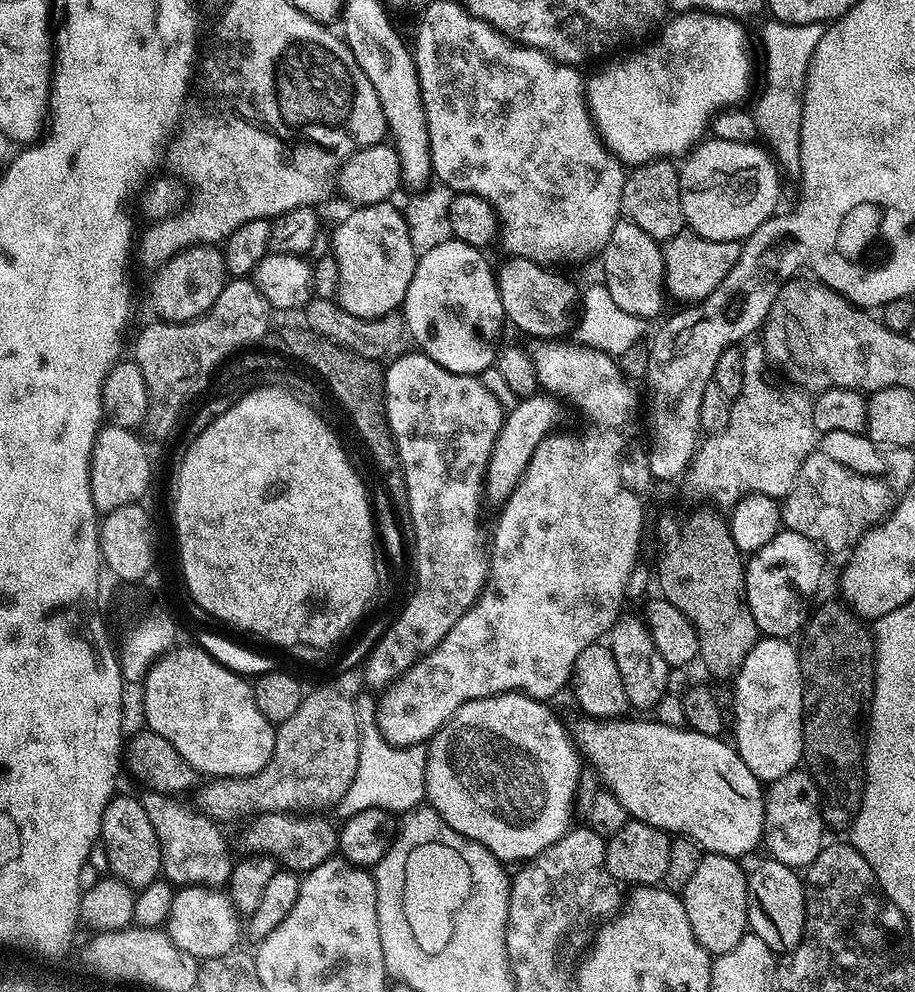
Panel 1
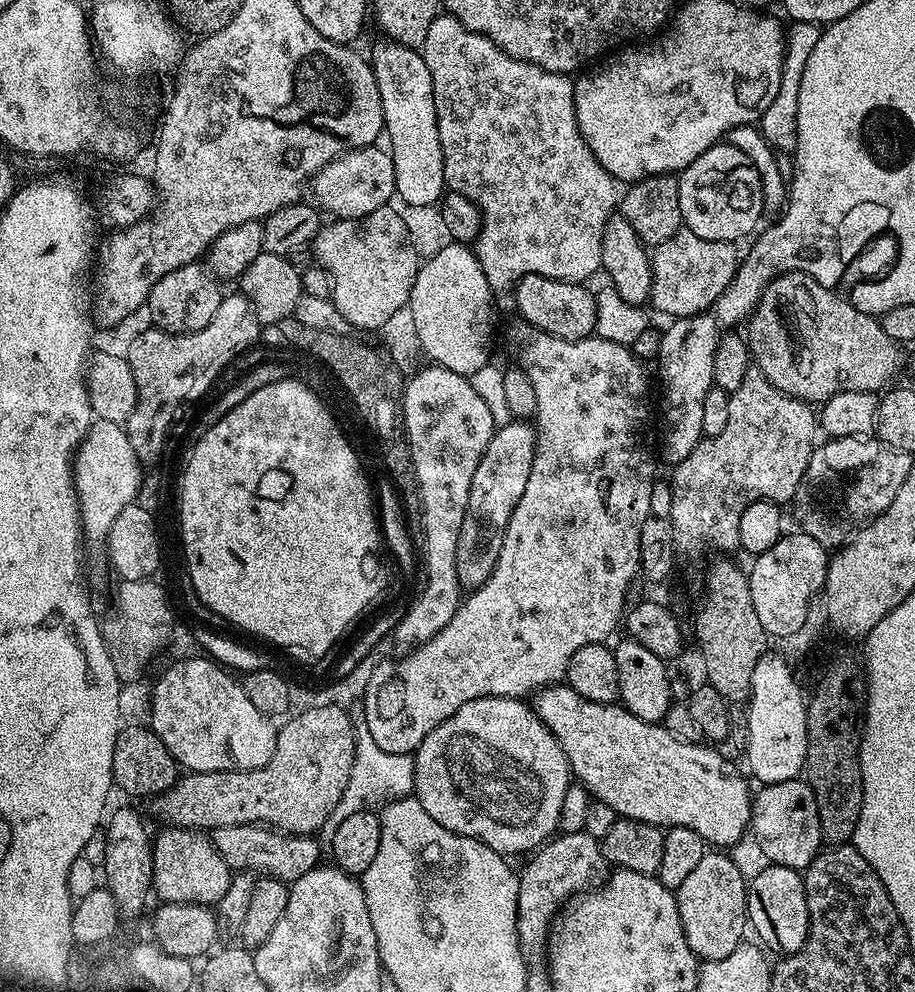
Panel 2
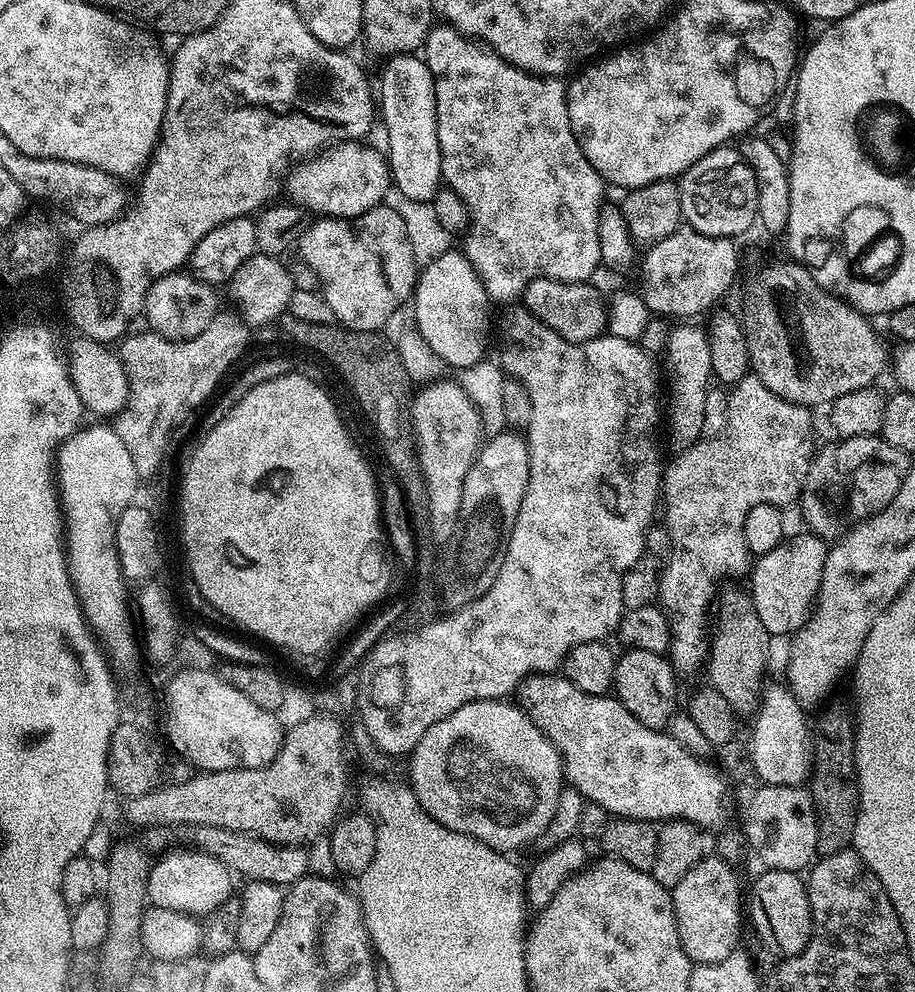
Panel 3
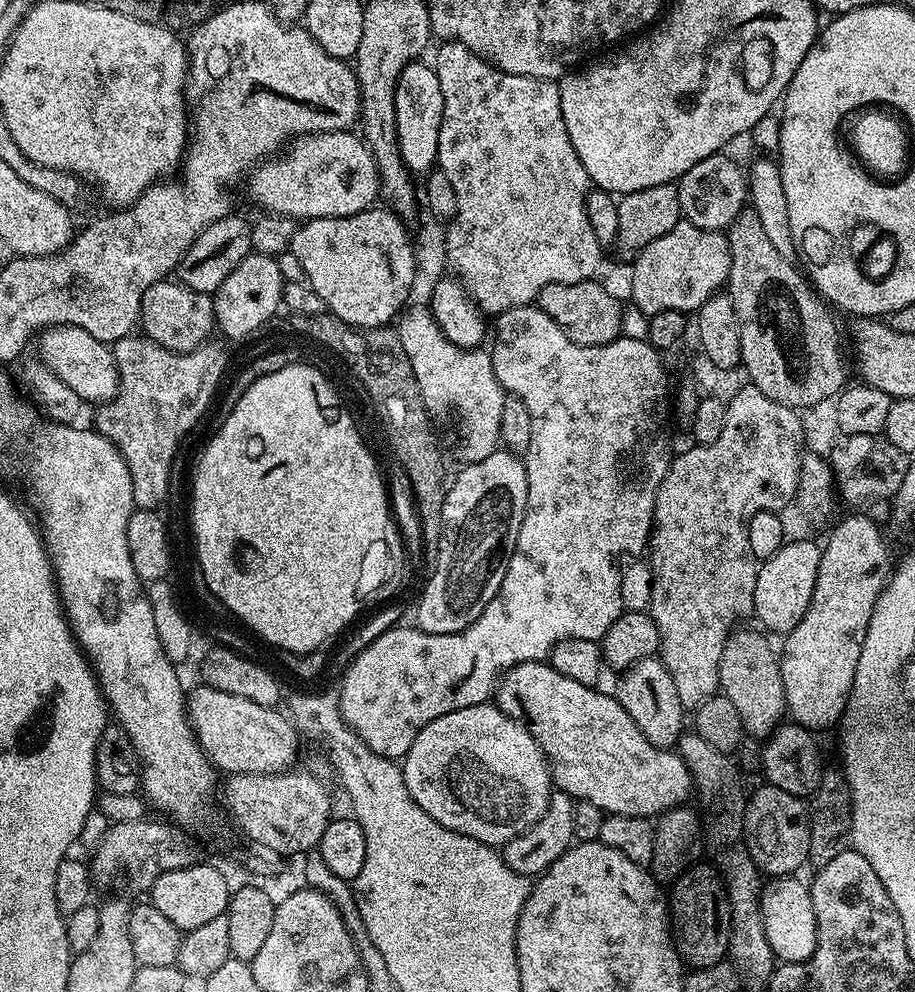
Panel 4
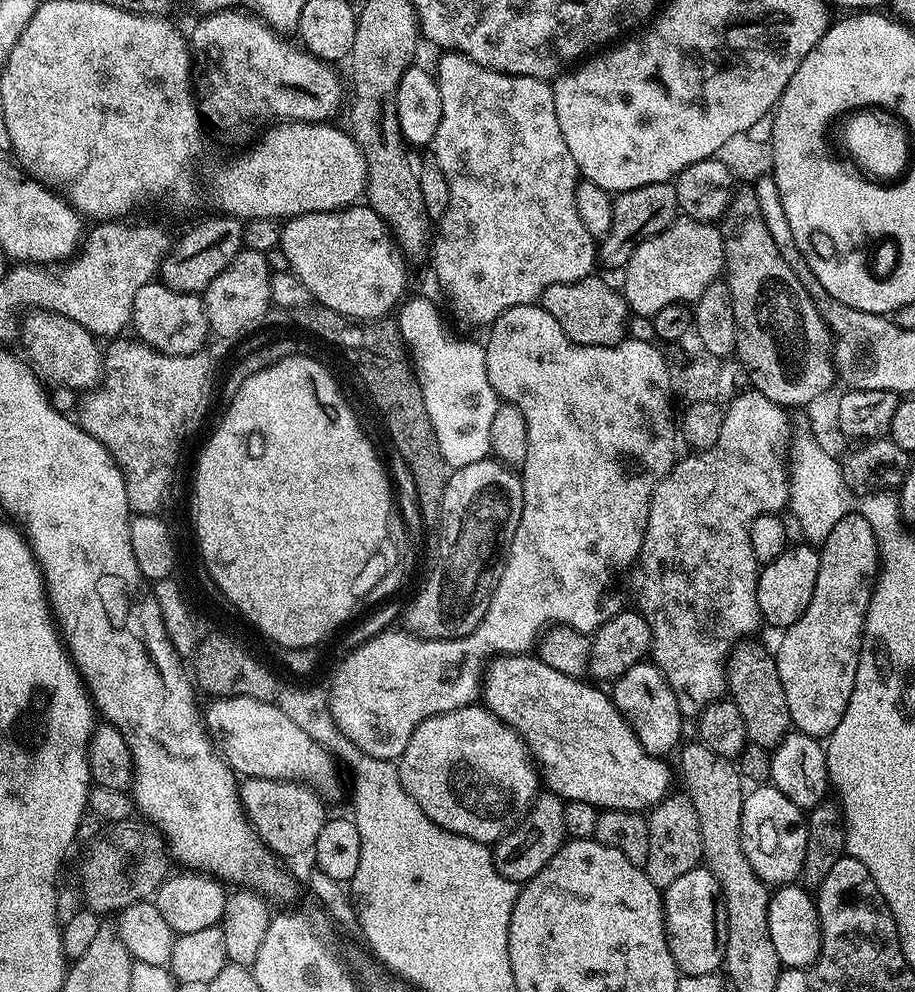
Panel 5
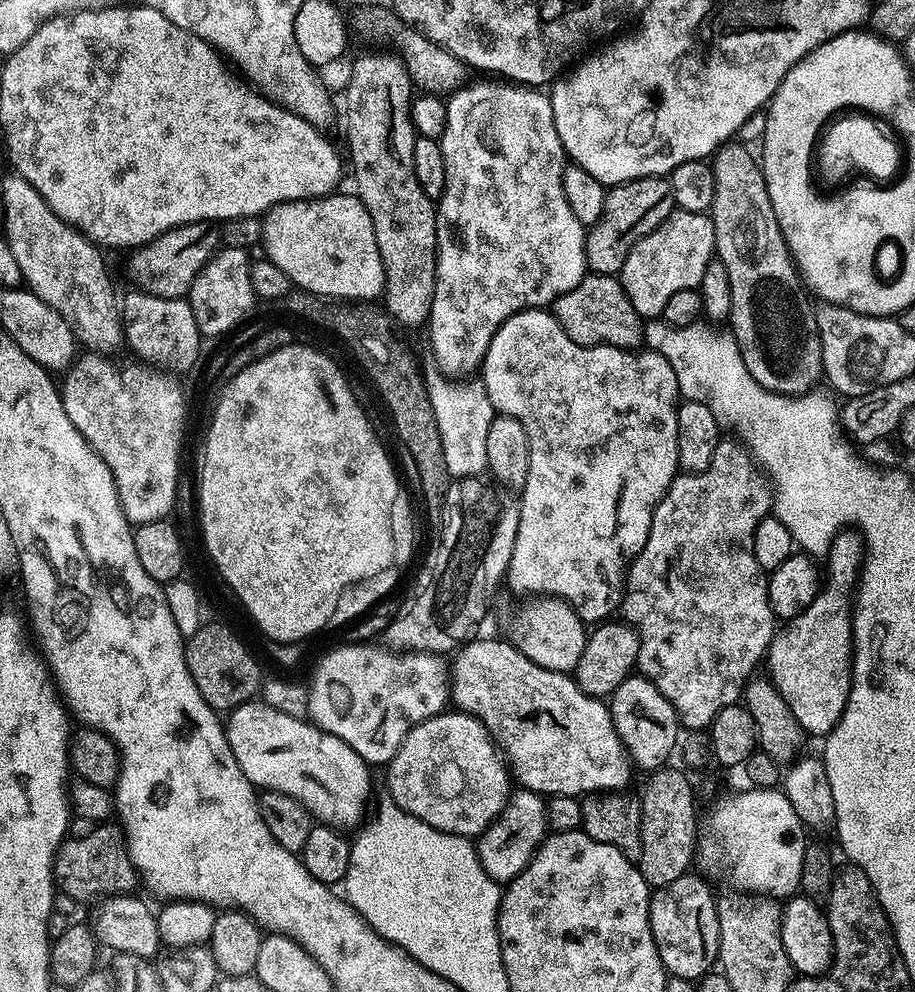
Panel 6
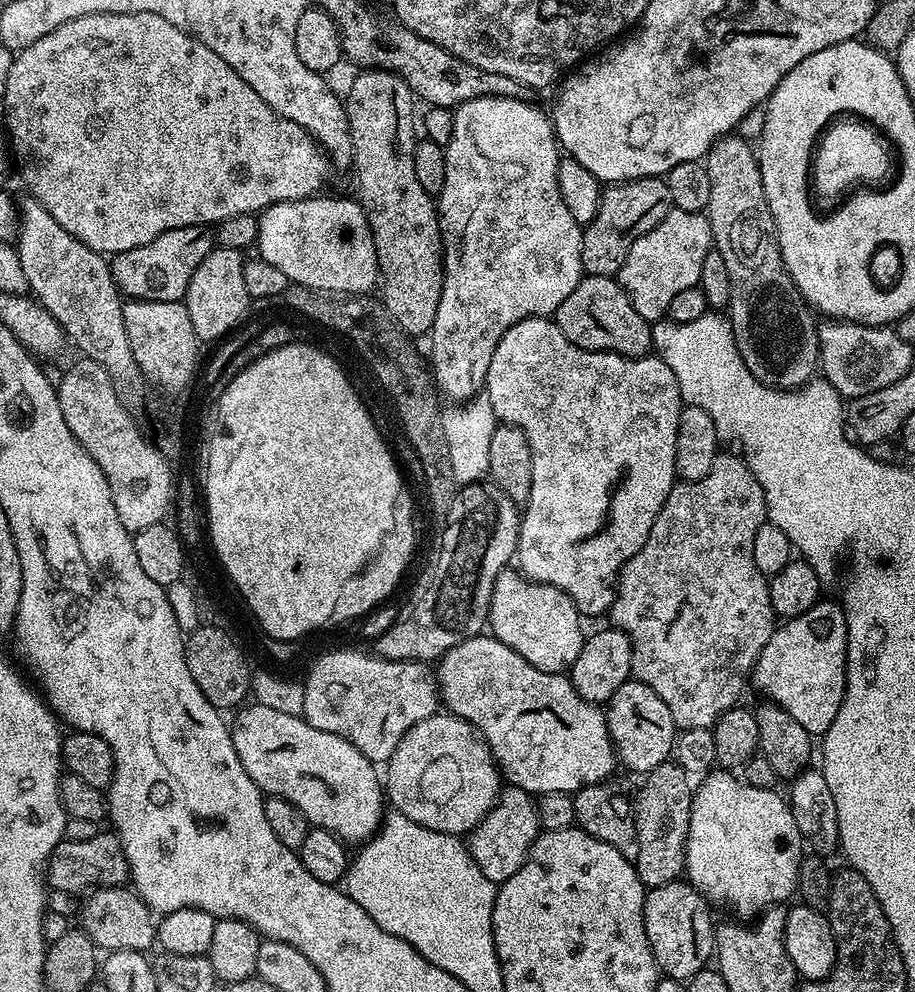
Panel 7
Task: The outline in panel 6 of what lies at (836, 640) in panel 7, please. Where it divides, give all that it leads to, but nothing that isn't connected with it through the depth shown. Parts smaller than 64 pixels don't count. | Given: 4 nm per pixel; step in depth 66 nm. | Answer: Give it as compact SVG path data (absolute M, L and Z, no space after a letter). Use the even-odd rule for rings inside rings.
M848 526L836 533L832 545L828 548L826 563L828 572L823 577L820 592L806 606L802 614L787 621L772 637L772 645L768 647L766 665L767 675L772 685L786 698L786 706L798 718L800 727L809 737L827 737L834 726L842 718L842 710L846 710L848 695L852 689L852 613L854 611L854 593L860 579L860 569L864 563L864 538L855 527Z

